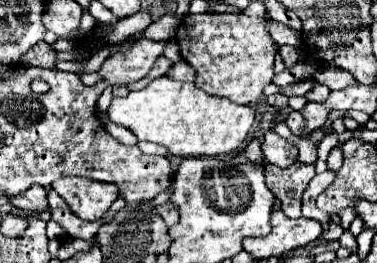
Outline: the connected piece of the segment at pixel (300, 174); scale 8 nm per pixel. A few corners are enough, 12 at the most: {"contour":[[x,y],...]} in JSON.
{"contour":[[297,161],[287,169],[263,167],[267,187],[283,213],[301,217],[301,195],[315,165]]}

